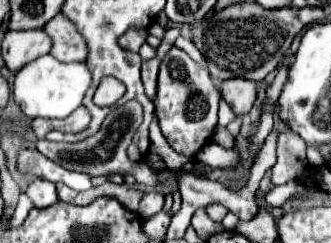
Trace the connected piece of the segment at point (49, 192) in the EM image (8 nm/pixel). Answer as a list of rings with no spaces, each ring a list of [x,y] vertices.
[[[36,179],[36,181],[28,187],[26,195],[34,201],[34,205],[36,205],[36,207],[50,207],[50,205],[58,203],[56,187],[54,187],[54,183],[50,183],[50,181]]]

